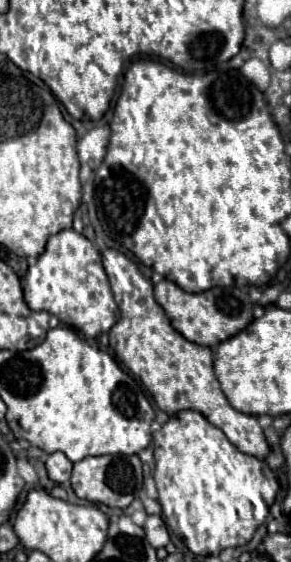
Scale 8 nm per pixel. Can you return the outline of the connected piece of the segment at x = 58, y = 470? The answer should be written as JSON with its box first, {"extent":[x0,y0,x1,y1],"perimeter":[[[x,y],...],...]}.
{"extent":[46,453,72,483],"perimeter":[[[52,453],[46,459],[46,471],[54,483],[66,483],[72,473],[72,463],[64,453]]]}

